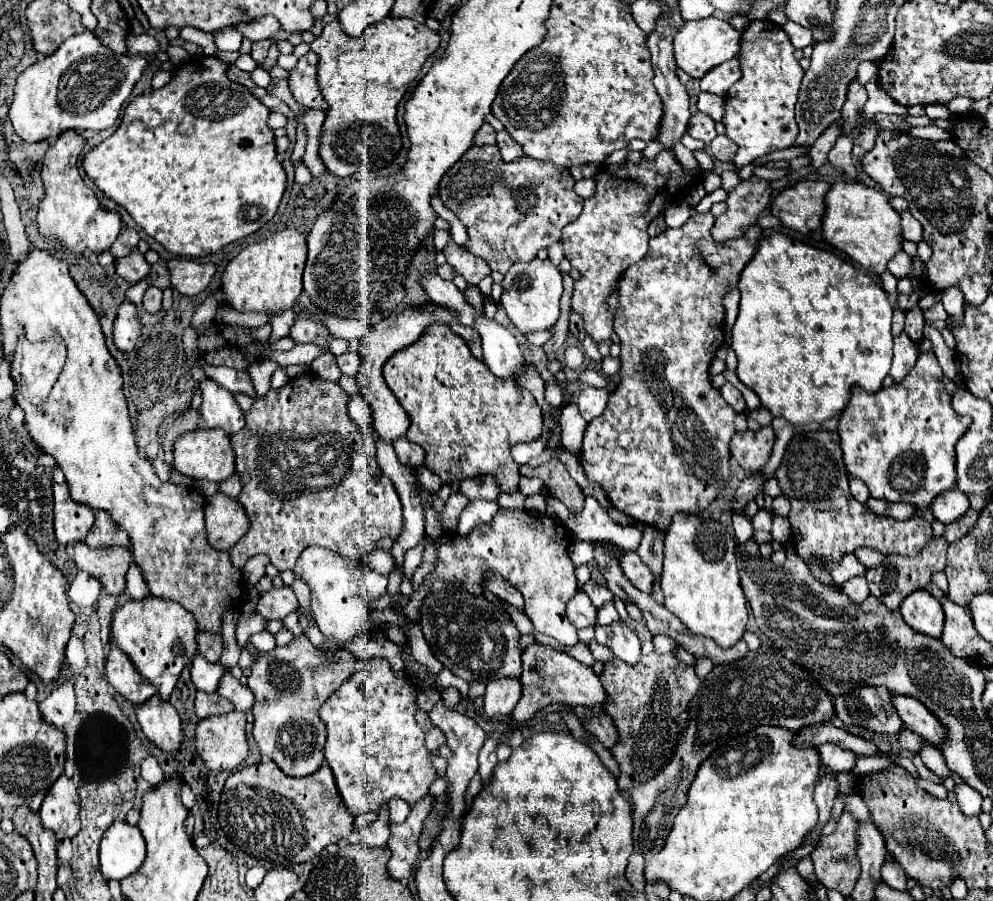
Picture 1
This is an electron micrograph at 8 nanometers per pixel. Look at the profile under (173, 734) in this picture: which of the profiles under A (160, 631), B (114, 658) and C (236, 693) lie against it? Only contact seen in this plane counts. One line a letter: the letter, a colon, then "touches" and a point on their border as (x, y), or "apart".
A: touches (161, 698)
B: touches (145, 699)
C: apart

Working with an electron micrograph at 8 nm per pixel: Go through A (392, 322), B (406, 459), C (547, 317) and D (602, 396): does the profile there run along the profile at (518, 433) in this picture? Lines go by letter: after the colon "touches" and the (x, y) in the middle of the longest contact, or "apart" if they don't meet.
A: touches (386, 381)
B: touches (420, 446)
C: apart
D: apart

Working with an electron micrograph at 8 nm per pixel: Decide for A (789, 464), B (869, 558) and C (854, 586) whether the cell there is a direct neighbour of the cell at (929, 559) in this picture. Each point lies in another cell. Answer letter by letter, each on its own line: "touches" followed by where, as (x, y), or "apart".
A: touches (911, 557)
B: touches (878, 565)
C: touches (867, 585)

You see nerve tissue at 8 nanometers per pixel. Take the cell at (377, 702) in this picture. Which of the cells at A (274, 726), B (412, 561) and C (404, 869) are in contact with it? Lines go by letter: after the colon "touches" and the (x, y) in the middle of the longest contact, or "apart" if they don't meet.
A: touches (324, 703)
B: apart
C: touches (420, 798)

